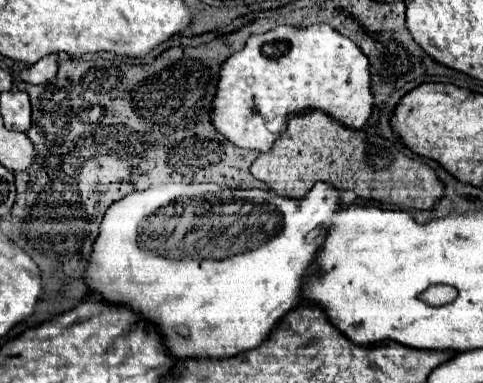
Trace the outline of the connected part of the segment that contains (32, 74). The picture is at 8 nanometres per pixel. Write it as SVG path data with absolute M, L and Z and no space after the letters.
M48 55L48 57L42 57L38 63L26 67L22 73L20 73L20 79L24 83L30 83L30 85L40 85L40 83L46 83L50 81L56 71L58 71L58 63L56 63L58 55Z

